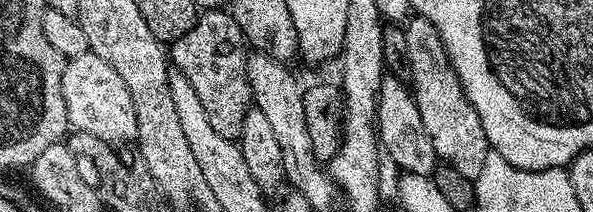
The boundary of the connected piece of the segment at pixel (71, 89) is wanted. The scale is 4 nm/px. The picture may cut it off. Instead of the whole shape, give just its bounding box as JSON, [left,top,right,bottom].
[62,53,137,144]

